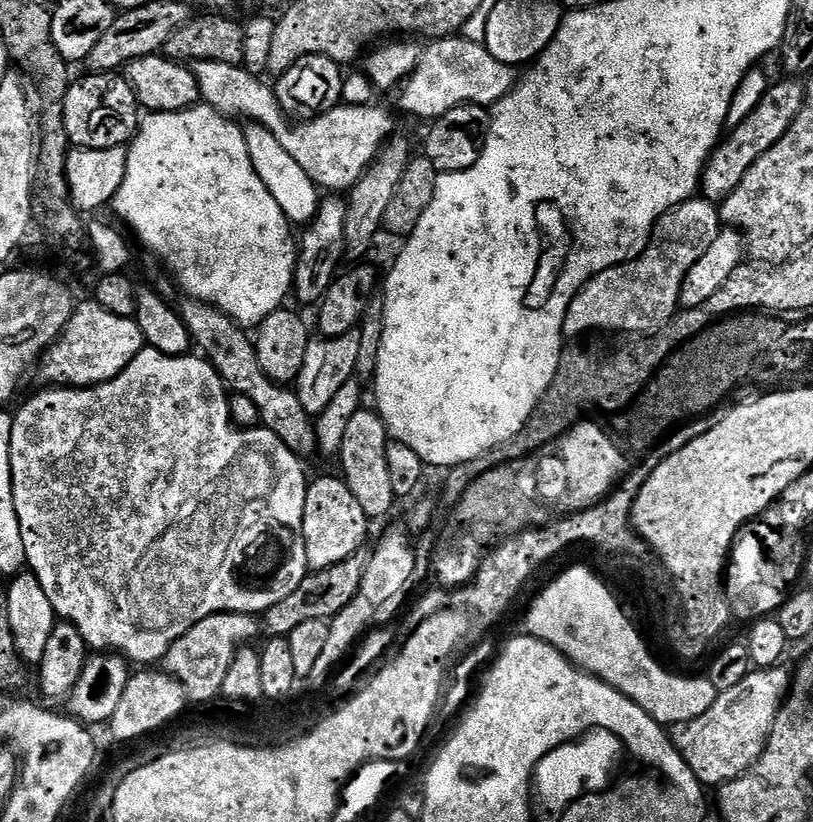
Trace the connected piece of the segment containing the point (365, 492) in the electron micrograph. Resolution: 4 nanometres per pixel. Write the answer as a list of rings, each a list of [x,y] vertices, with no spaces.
[[[364,406],[354,414],[354,418],[350,418],[346,434],[342,434],[342,446],[338,453],[341,468],[339,471],[342,473],[344,485],[348,487],[350,494],[354,494],[358,506],[362,506],[362,510],[372,522],[390,515],[392,507],[398,504],[386,467],[386,446],[389,439],[388,428],[382,422],[379,412]]]

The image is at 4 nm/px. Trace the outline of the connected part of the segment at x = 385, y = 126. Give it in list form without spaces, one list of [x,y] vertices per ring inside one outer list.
[[[202,60],[195,65],[194,75],[200,87],[200,99],[207,107],[229,118],[261,124],[270,130],[270,134],[282,142],[286,154],[290,154],[290,158],[294,158],[294,162],[298,162],[298,166],[310,174],[316,187],[321,190],[329,188],[327,191],[332,194],[344,194],[352,189],[372,165],[385,140],[394,132],[391,118],[377,106],[366,104],[343,103],[310,120],[290,122],[275,91],[269,85],[267,88],[261,77],[252,76],[239,64]]]

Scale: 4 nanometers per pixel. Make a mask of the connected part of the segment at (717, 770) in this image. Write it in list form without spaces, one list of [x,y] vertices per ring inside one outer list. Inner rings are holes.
[[[784,666],[753,670],[748,673],[746,678],[742,678],[742,682],[738,682],[738,686],[730,686],[730,690],[719,693],[714,706],[710,706],[710,710],[706,710],[706,714],[693,720],[671,725],[672,744],[682,754],[686,766],[690,766],[690,770],[694,770],[697,781],[701,785],[726,785],[731,780],[737,780],[747,768],[754,766],[754,762],[760,757],[766,746],[768,735],[772,732],[776,716],[781,710],[782,701],[787,697],[789,691],[790,672],[787,672]]]

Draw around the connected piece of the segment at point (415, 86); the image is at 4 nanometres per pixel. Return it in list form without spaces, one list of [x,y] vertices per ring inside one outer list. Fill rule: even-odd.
[[[440,38],[429,44],[432,45],[421,51],[416,69],[399,89],[400,108],[412,116],[431,122],[463,104],[491,106],[516,87],[517,69],[498,62],[483,44],[463,38]]]

